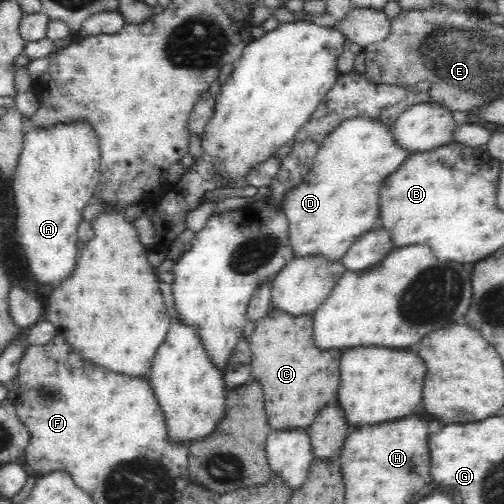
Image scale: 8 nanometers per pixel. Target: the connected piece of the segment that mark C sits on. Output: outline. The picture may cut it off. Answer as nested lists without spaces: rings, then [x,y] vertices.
[[[270,309],[256,321],[256,328],[249,336],[251,380],[261,386],[265,415],[275,433],[305,432],[318,412],[335,402],[341,353],[336,350],[322,353],[313,347],[311,317],[306,314],[292,318]]]

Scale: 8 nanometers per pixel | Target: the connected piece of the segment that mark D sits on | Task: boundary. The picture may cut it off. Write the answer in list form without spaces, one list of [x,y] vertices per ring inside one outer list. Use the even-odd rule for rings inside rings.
[[[356,118],[342,122],[333,133],[328,134],[325,142],[322,142],[314,164],[302,182],[286,190],[281,202],[273,206],[274,212],[282,215],[286,221],[287,245],[293,258],[321,258],[328,264],[336,264],[341,262],[351,244],[361,234],[378,226],[378,186],[408,156],[394,145],[387,130],[388,126],[379,120]]]

